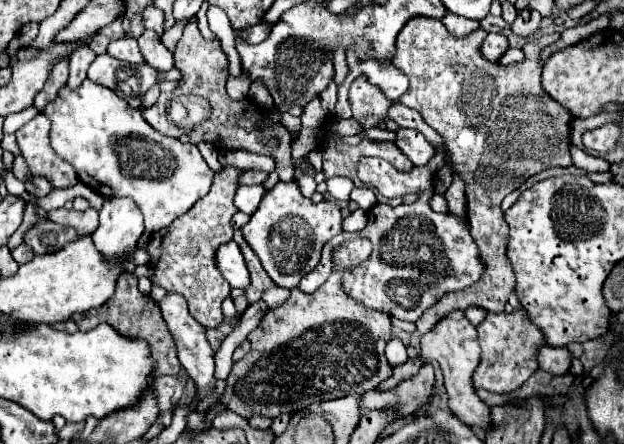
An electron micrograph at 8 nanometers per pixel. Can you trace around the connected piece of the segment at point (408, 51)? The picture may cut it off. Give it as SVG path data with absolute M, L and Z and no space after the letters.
M412 18L402 32L398 34L396 40L396 56L394 56L394 66L402 70L408 80L410 88L408 92L398 100L408 108L414 108L422 114L426 124L430 124L444 140L448 148L448 158L452 164L452 170L464 180L466 184L466 206L468 206L468 222L470 222L470 232L474 242L478 244L478 250L482 254L482 260L486 262L486 272L474 286L468 286L466 290L458 292L448 292L444 294L434 306L430 306L416 322L418 332L426 334L432 330L434 322L442 318L442 314L448 314L450 310L464 310L468 306L482 306L488 312L502 312L508 296L514 292L514 272L510 266L510 260L506 258L506 236L508 236L508 226L504 220L504 214L500 210L500 202L504 200L506 194L510 194L514 188L520 188L530 176L546 170L546 168L556 168L556 166L572 166L570 160L570 122L576 120L576 116L566 110L562 104L558 104L540 84L540 62L538 54L560 40L560 34L550 34L542 38L530 40L522 52L524 52L524 62L516 62L510 66L500 66L496 62L486 62L480 54L480 44L484 40L486 30L478 28L472 34L464 38L454 38L448 34L448 30L442 26L440 20L432 18Z

